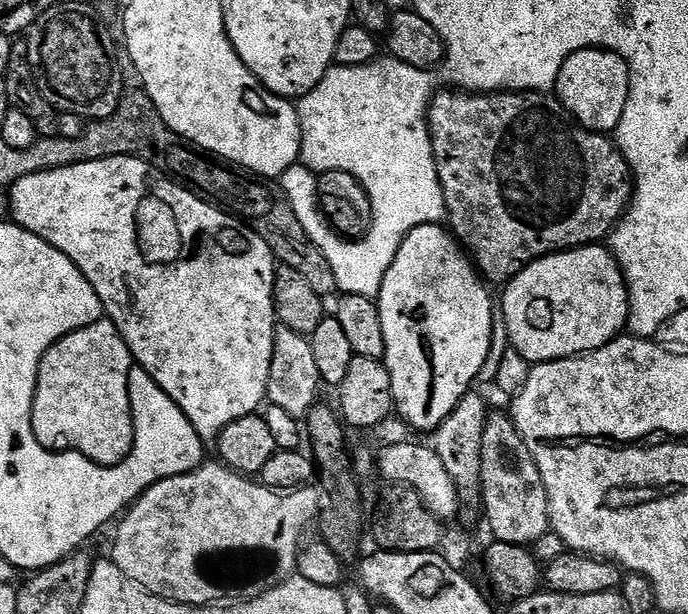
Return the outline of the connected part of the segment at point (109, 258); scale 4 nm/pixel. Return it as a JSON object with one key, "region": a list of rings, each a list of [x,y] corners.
{"region":[[[115,156],[114,158],[102,158],[94,162],[82,162],[78,166],[62,166],[58,170],[46,170],[42,174],[30,174],[30,178],[22,178],[17,184],[13,184],[10,189],[10,216],[20,227],[25,228],[38,238],[42,238],[54,246],[54,250],[60,250],[62,254],[66,254],[66,258],[70,258],[70,262],[74,262],[74,266],[78,266],[78,270],[86,278],[86,282],[90,282],[90,286],[94,286],[94,294],[98,294],[98,298],[104,307],[104,316],[112,320],[114,326],[117,327],[118,334],[125,340],[126,346],[129,347],[133,361],[139,367],[146,370],[146,374],[150,374],[150,378],[154,378],[154,382],[168,395],[172,401],[178,406],[178,410],[182,410],[182,414],[186,414],[186,418],[190,422],[190,426],[194,426],[194,430],[200,435],[200,439],[205,442],[215,441],[220,431],[226,426],[230,426],[230,422],[238,422],[238,418],[246,418],[261,411],[262,405],[265,403],[268,394],[268,379],[270,378],[270,358],[273,354],[273,336],[278,327],[276,319],[276,307],[273,304],[274,278],[278,261],[273,256],[270,246],[266,246],[266,242],[262,238],[258,238],[258,234],[254,234],[249,228],[244,227],[235,216],[228,215],[227,212],[221,212],[215,204],[201,200],[195,192],[189,192],[183,184],[175,179],[169,178],[161,169],[157,168],[155,163],[144,161],[140,156]]]}

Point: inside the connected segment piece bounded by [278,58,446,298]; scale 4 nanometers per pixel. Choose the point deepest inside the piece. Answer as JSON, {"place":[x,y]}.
{"place":[371,122]}

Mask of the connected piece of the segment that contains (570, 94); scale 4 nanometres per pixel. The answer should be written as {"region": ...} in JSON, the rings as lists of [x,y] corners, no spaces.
{"region":[[[604,48],[578,50],[566,58],[562,70],[556,79],[554,95],[562,102],[564,109],[574,117],[588,132],[615,133],[618,122],[622,122],[622,110],[626,110],[626,98],[630,94],[630,76],[628,64],[617,52],[607,52]]]}

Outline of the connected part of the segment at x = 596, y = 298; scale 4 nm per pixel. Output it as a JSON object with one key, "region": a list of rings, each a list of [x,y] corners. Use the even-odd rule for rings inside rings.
{"region":[[[600,244],[543,256],[508,281],[503,292],[510,348],[532,366],[596,352],[617,339],[628,323],[624,275],[611,251]]]}

